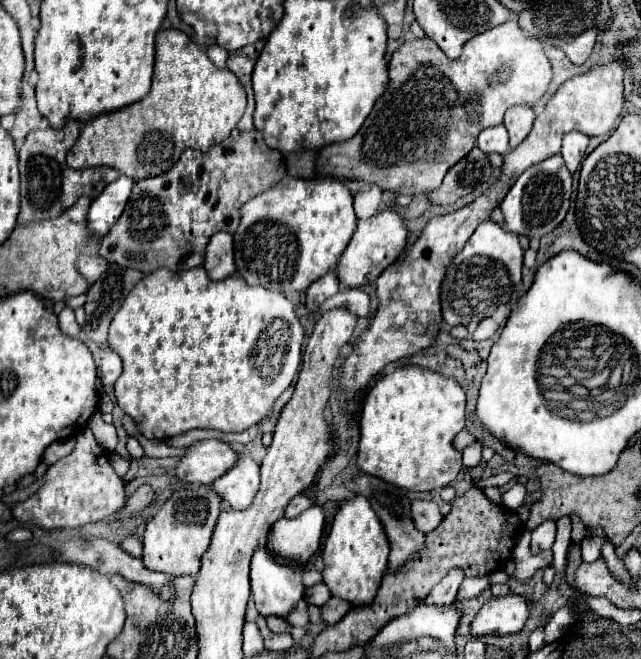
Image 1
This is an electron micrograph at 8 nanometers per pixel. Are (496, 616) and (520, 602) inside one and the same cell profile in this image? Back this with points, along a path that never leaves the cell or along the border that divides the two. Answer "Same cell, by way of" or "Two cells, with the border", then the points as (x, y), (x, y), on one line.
Same cell, by way of (498, 620)

